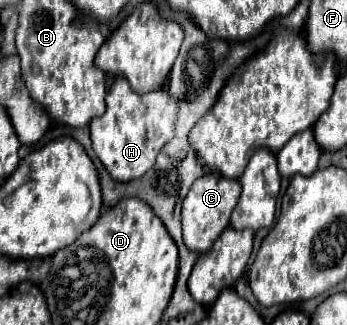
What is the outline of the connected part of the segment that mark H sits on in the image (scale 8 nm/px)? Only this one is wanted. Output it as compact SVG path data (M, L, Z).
M123 77L115 79L111 89L107 91L105 101L107 111L89 123L93 151L115 181L127 183L131 179L141 179L149 169L155 167L155 159L163 145L173 139L179 103L167 89L139 95Z

